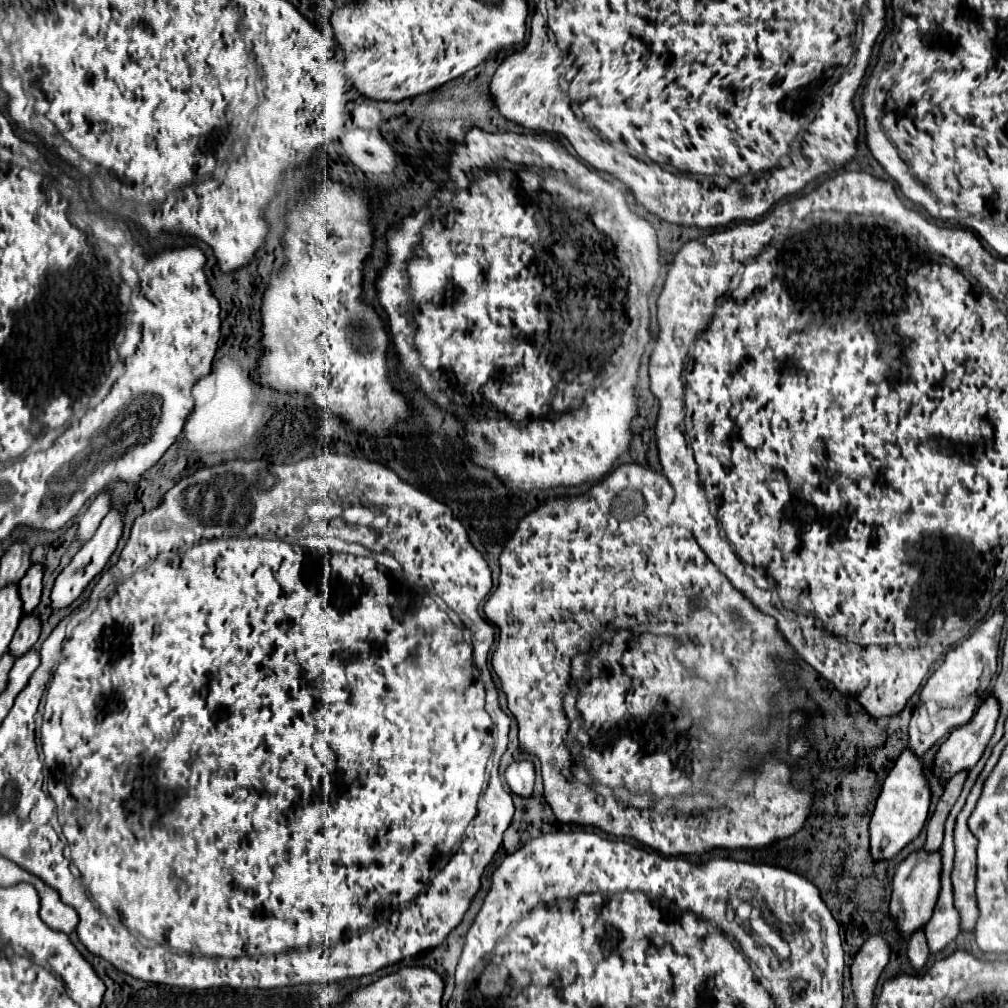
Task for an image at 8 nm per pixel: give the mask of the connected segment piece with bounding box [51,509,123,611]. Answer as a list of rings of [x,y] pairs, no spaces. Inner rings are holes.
[[[113,509],[105,515],[105,519],[101,521],[99,529],[95,531],[95,535],[91,537],[89,543],[85,543],[85,547],[79,549],[79,553],[71,559],[71,563],[59,573],[59,577],[55,579],[55,585],[51,589],[51,609],[65,609],[69,607],[81,593],[83,589],[103,571],[103,567],[107,565],[111,553],[115,551],[117,547],[117,541],[121,537],[121,529],[123,529],[123,511],[119,509]]]

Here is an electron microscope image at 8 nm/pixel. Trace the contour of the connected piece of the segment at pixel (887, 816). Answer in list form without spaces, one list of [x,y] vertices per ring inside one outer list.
[[[905,749],[897,759],[895,767],[889,771],[871,815],[869,855],[873,861],[889,861],[897,857],[897,853],[905,849],[919,835],[927,819],[929,799],[931,799],[931,793],[929,793],[929,783],[923,775],[921,759],[917,759],[913,753],[909,753],[909,749]]]

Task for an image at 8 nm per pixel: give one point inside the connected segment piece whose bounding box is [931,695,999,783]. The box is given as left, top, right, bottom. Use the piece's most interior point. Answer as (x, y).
(964, 747)

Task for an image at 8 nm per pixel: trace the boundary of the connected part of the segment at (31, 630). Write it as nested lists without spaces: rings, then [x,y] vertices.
[[[35,613],[25,615],[23,621],[21,621],[21,627],[17,627],[17,631],[15,631],[15,635],[9,643],[9,655],[13,655],[15,659],[25,655],[33,647],[33,643],[37,641],[39,629],[41,629],[41,625],[39,625],[37,615]]]

